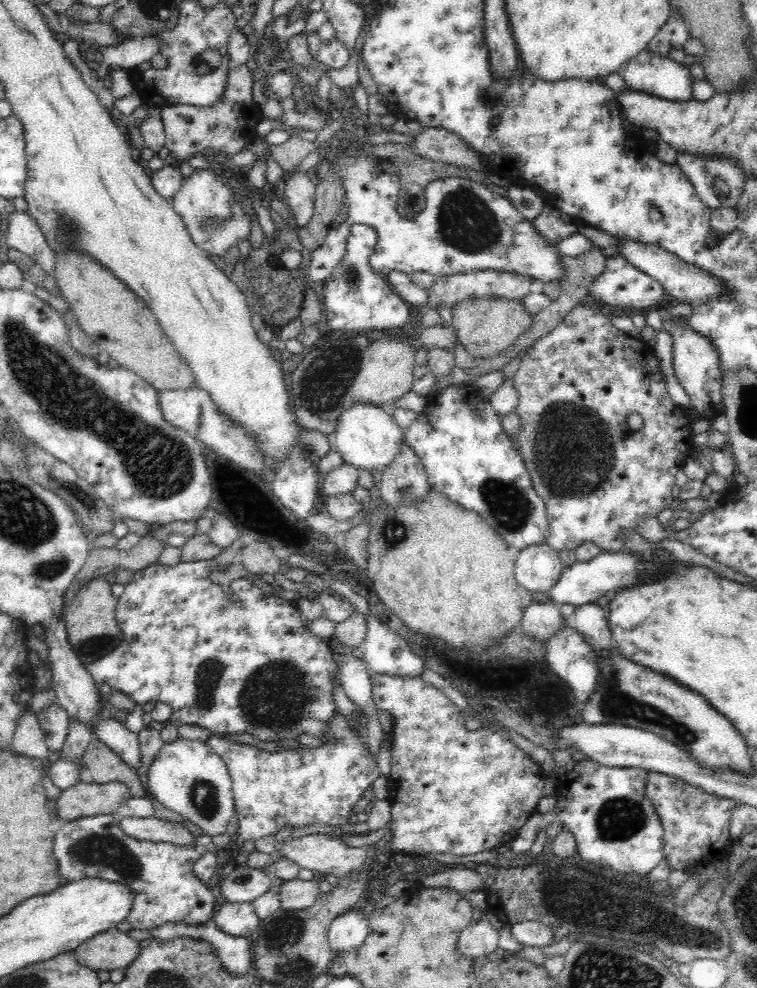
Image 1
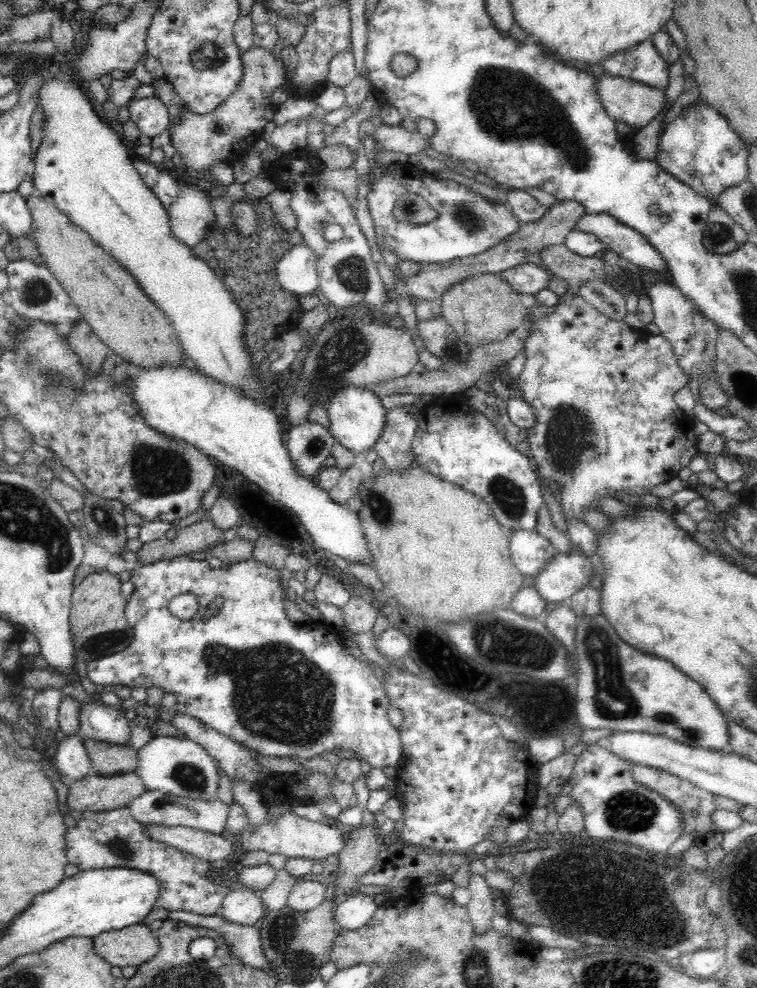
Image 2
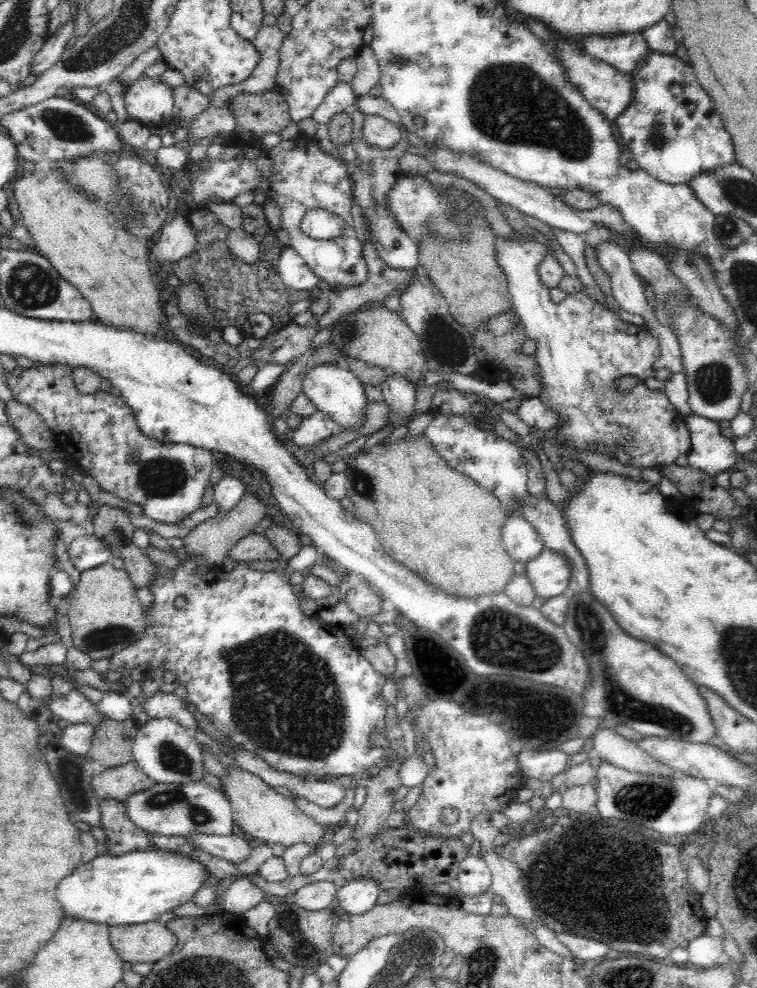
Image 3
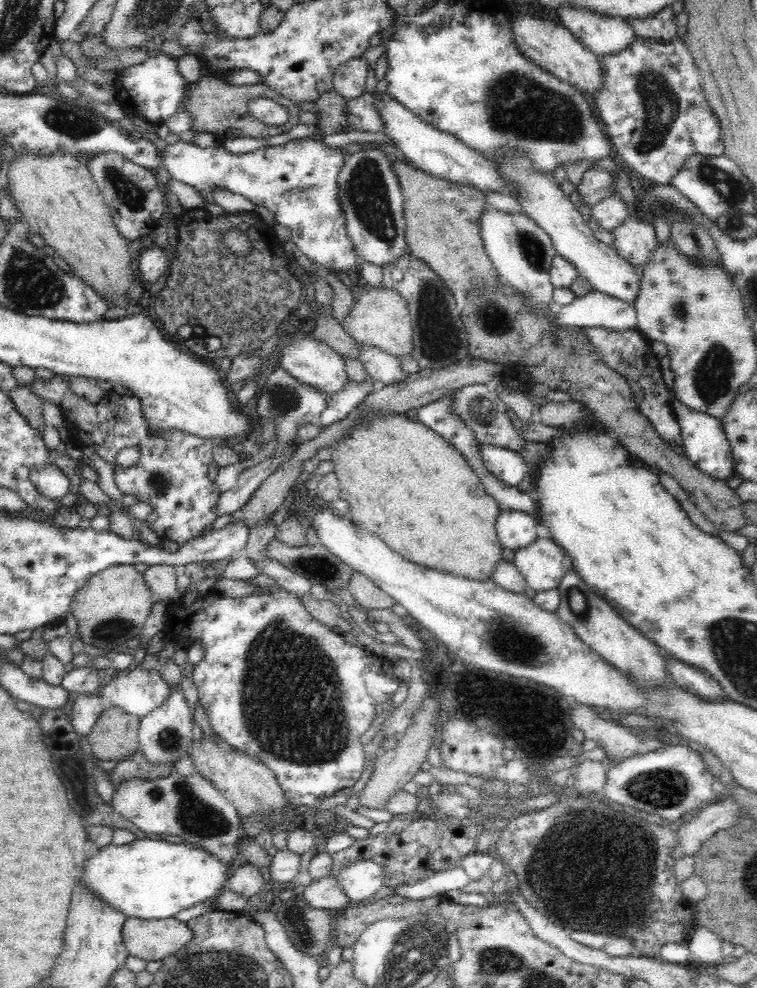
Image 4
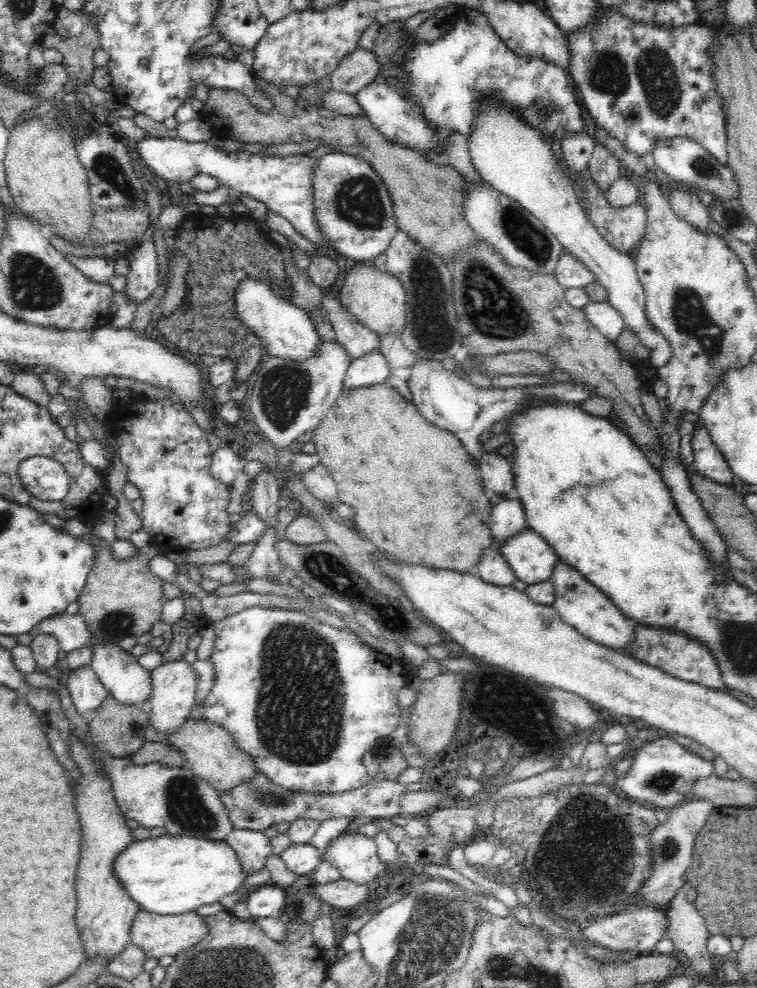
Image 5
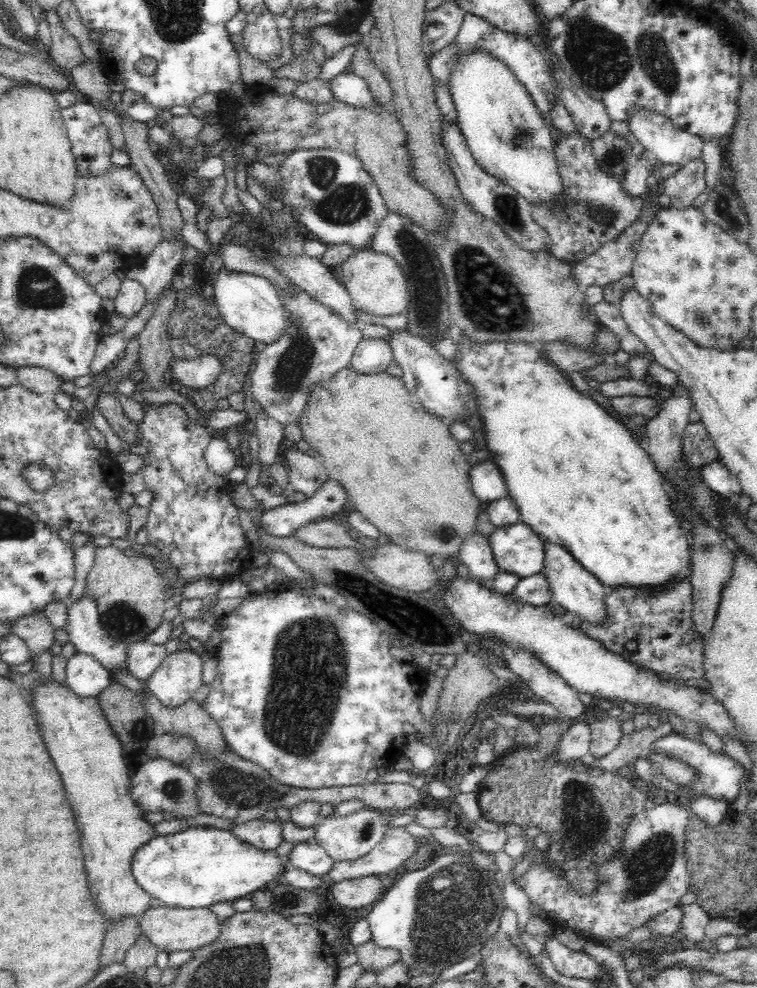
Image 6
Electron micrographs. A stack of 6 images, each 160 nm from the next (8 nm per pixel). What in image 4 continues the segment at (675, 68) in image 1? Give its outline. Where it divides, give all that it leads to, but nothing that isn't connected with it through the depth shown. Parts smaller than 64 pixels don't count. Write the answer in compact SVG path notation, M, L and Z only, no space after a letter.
M558 7L557 14L560 16L562 24L598 57L620 52L630 46L630 43L634 42L636 38L630 23L622 19L604 17L594 11L576 7L573 9L572 7Z

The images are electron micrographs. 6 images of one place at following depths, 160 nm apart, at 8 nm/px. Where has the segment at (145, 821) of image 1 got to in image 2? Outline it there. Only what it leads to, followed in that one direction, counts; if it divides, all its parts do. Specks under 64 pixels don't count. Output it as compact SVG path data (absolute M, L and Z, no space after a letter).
M140 824L142 831L155 841L173 846L211 863L224 863L235 852L235 845L227 835L217 835L202 829L184 825L162 826L161 824Z

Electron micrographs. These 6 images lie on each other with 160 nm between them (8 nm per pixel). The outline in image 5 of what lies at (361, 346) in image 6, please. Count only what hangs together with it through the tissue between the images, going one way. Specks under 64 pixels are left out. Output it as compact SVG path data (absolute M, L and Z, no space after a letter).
M381 351L352 359L346 370L342 392L352 392L360 388L374 388L388 378L389 366Z

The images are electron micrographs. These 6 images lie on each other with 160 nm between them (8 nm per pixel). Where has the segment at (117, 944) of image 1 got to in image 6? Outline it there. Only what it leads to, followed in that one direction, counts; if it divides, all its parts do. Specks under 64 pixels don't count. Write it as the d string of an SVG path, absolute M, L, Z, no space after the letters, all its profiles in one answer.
M153 904L139 918L140 931L148 942L154 944L162 952L178 952L178 950L194 950L212 940L220 934L220 921L208 907L195 909L170 908L162 904Z

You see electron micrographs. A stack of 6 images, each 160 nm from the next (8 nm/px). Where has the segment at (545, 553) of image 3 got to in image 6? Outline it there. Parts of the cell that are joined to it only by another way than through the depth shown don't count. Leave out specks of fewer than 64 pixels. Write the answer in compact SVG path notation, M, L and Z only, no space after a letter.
M518 521L512 526L497 528L488 539L502 571L520 579L543 572L545 541L526 523Z

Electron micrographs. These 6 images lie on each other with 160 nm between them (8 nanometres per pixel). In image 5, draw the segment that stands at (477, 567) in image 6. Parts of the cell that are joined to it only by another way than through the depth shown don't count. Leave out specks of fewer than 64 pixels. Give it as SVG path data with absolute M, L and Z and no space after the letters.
M494 546L482 555L477 566L480 579L486 583L512 587L518 580L502 553Z

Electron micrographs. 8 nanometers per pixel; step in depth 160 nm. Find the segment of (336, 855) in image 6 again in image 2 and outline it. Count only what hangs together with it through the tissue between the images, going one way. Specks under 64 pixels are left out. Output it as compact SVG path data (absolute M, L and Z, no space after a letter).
M357 892L338 902L333 919L340 930L355 931L372 918L377 907L371 896Z

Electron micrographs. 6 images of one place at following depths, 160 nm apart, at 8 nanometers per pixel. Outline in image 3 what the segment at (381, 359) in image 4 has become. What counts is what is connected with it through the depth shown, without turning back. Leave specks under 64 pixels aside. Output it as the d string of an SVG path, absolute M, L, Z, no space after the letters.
M394 375L387 379L388 381L381 386L381 390L383 391L383 401L388 405L388 418L386 418L386 424L376 432L404 419L413 420L417 414L414 407L416 402L414 386L406 377Z

